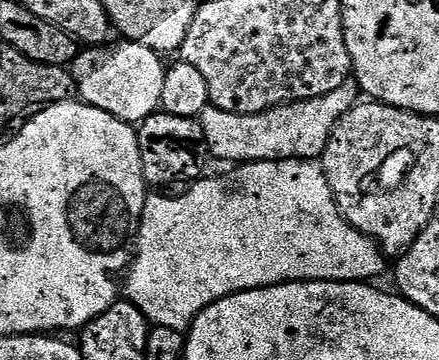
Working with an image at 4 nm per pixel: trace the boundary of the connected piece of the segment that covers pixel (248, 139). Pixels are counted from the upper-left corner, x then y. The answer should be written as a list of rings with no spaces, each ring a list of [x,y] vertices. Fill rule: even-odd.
[[[348,83],[329,95],[321,95],[308,101],[293,101],[289,105],[276,105],[263,113],[230,113],[208,107],[201,114],[201,124],[207,140],[207,151],[219,161],[288,161],[301,159],[314,161],[322,158],[329,143],[331,133],[339,125],[339,120],[357,104],[357,89]]]

